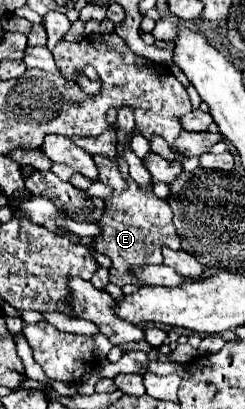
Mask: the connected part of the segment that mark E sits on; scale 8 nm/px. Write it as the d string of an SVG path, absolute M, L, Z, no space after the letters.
M92 154L94 162L98 164L98 182L114 188L114 192L104 200L106 212L98 226L102 230L100 236L94 238L94 248L100 254L106 254L112 260L110 266L110 282L124 286L144 286L132 274L132 268L142 268L148 264L162 264L162 248L168 246L170 250L180 250L180 240L172 224L172 212L166 200L158 200L152 192L152 184L148 188L140 188L132 178L122 178L118 158L110 158L104 154Z

